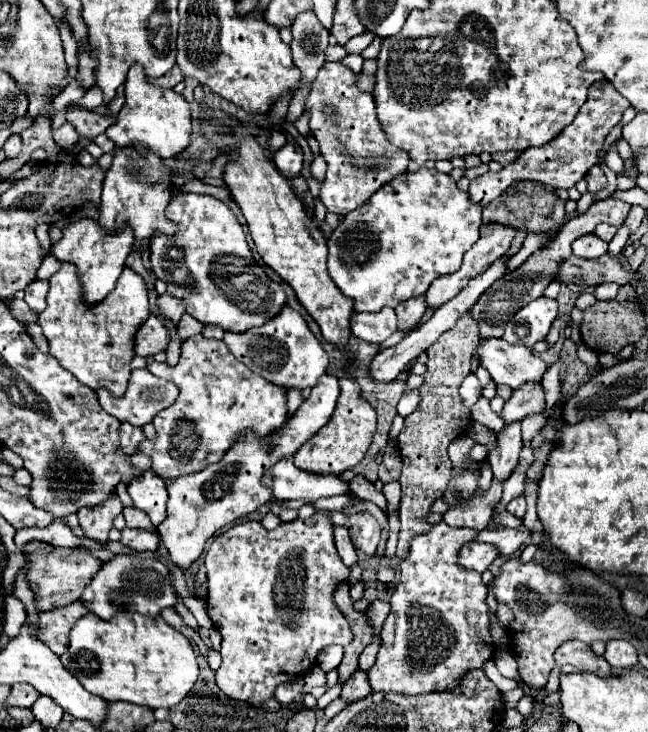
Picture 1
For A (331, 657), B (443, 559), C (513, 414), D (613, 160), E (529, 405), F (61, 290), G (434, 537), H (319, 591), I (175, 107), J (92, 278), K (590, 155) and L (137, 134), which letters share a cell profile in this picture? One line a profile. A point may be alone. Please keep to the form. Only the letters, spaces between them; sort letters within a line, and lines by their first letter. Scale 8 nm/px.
A
B G
C E
D
F
H
I L
J
K

